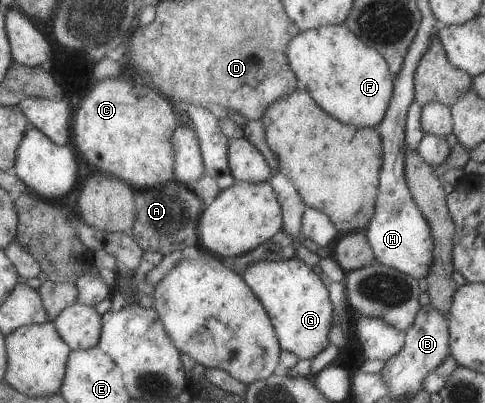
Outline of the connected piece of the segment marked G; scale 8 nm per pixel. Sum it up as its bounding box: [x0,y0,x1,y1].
[242,258,333,360]

